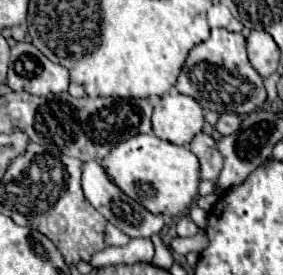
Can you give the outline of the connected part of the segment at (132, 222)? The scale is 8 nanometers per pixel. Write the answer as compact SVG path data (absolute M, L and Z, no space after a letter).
M85 162L85 168L83 168L83 192L85 192L85 198L91 202L91 206L99 214L103 214L103 218L107 222L117 226L121 232L125 232L131 238L151 238L151 236L159 234L163 224L165 224L163 216L151 214L141 204L137 204L135 200L125 196L119 188L115 188L115 184L111 184L111 180L107 180L107 174L99 166L99 162Z

